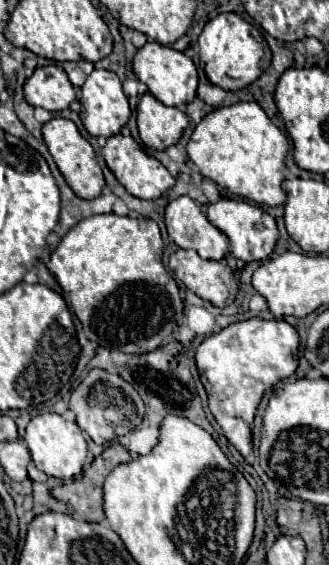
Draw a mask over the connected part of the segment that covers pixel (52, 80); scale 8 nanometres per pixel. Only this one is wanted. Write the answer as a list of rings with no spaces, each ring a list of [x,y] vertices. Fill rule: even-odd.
[[[42,66],[26,80],[24,98],[32,106],[40,106],[48,112],[60,112],[76,100],[76,90],[62,68]]]

